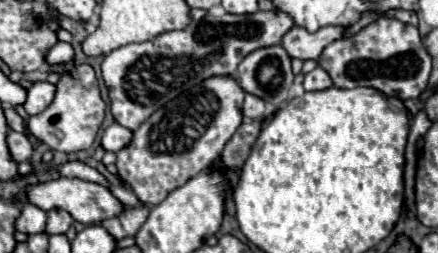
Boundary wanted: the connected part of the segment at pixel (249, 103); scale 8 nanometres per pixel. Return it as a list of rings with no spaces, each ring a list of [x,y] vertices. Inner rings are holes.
[[[248,94],[244,98],[244,106],[242,106],[242,114],[246,120],[258,120],[264,116],[264,102],[260,98],[254,98],[252,94]]]

